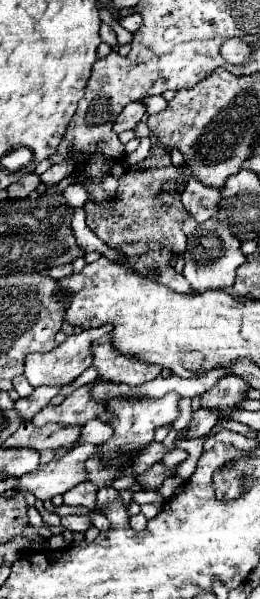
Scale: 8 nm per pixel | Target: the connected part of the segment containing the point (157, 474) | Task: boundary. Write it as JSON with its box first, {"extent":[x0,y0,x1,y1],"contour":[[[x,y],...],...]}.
{"extent":[136,464,176,490],"contour":[[[154,464],[150,470],[146,470],[146,474],[140,474],[136,480],[146,488],[146,490],[158,490],[158,486],[168,478],[174,476],[176,468],[166,468],[164,464]]]}

